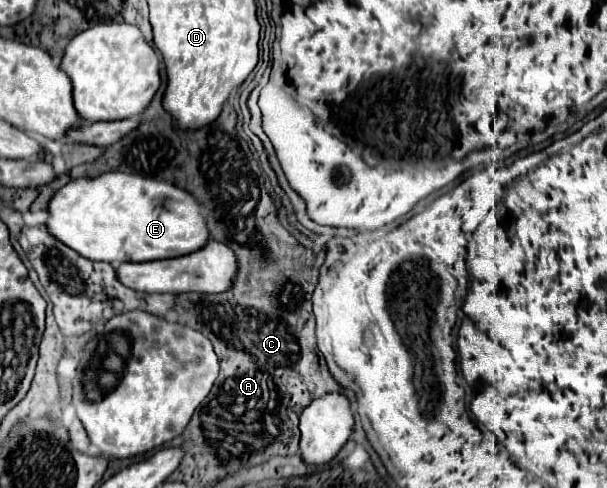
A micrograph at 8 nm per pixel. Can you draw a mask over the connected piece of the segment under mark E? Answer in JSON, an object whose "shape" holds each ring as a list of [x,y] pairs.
{"shape":[[[108,172],[66,184],[50,200],[50,234],[88,260],[110,264],[178,258],[208,242],[208,228],[196,198],[164,180]]]}

